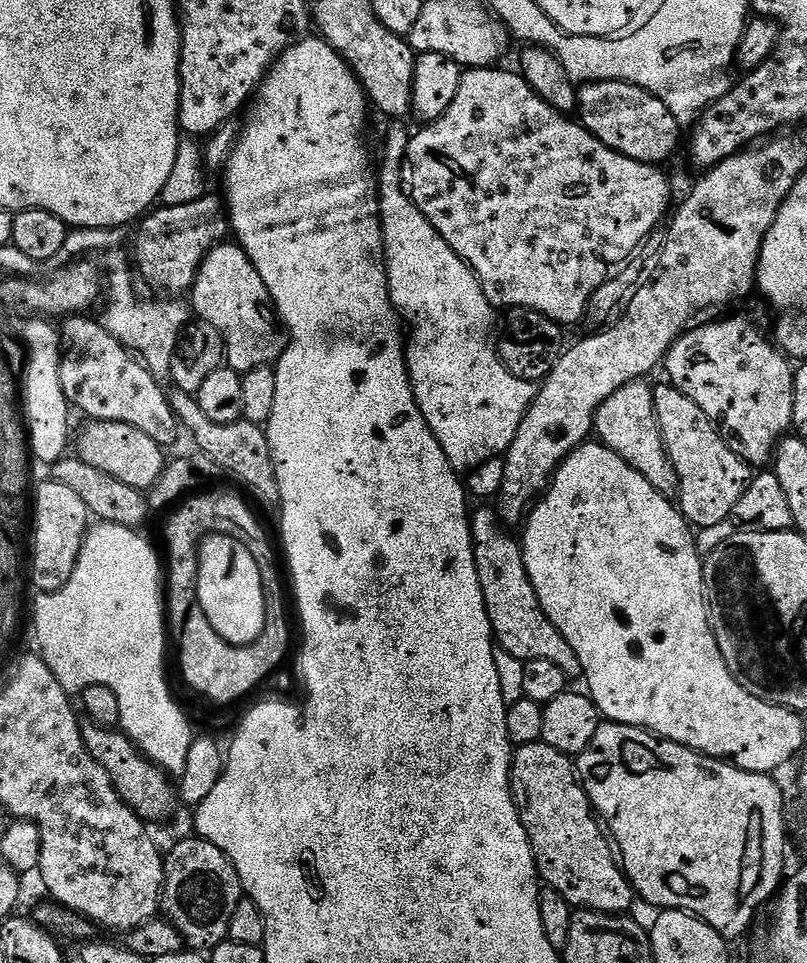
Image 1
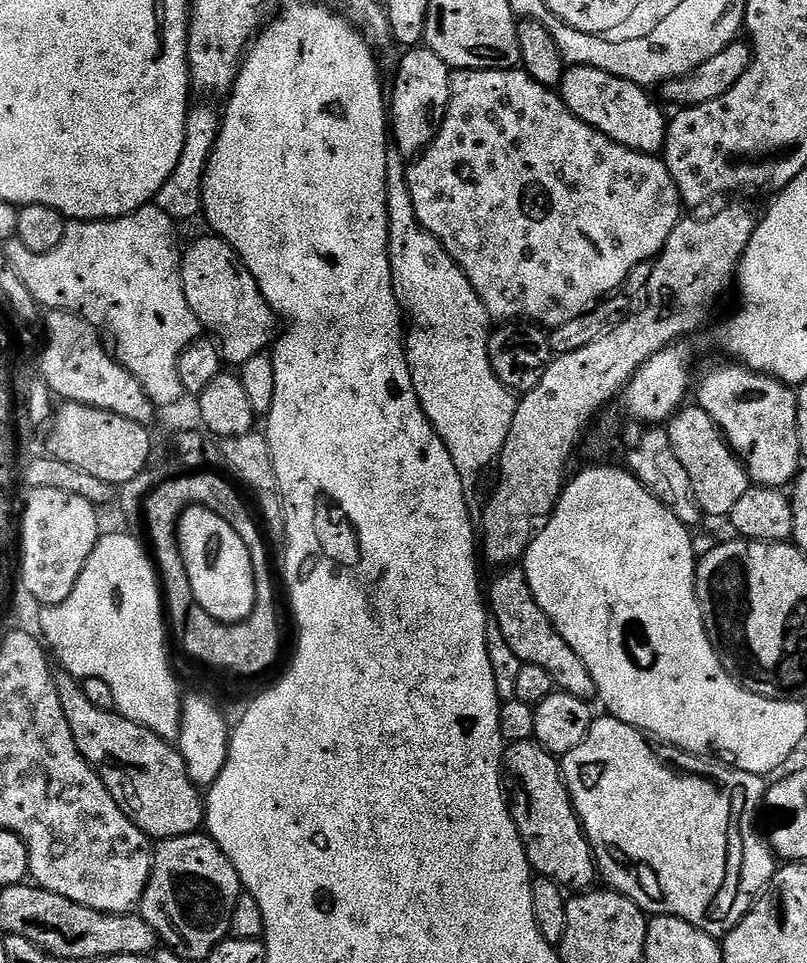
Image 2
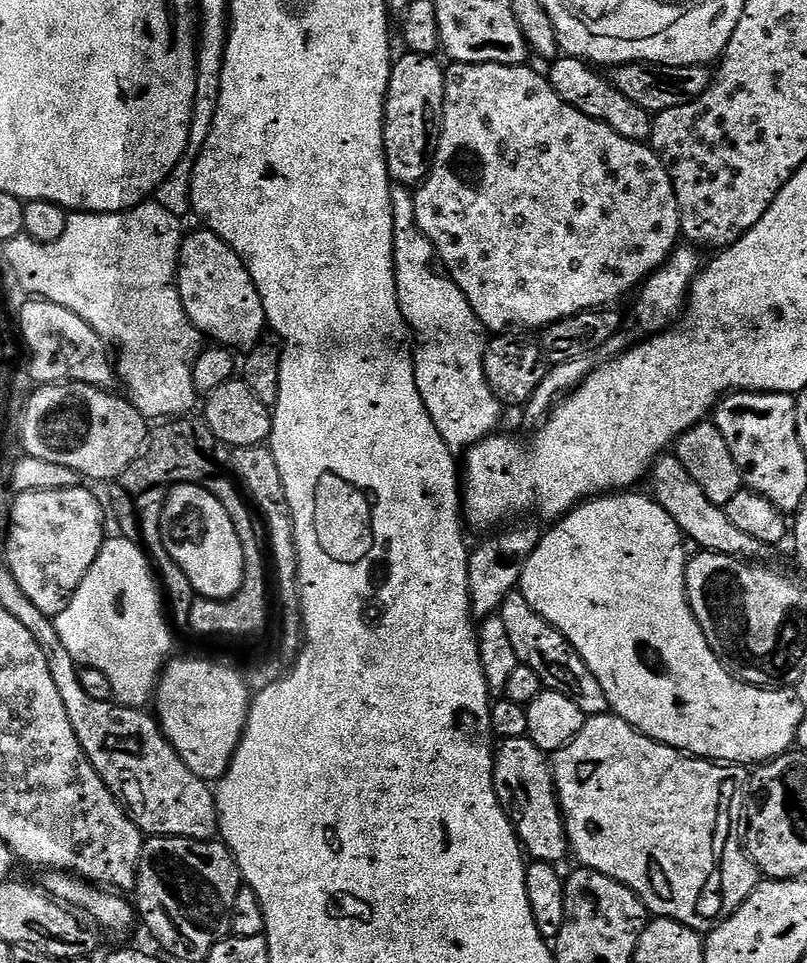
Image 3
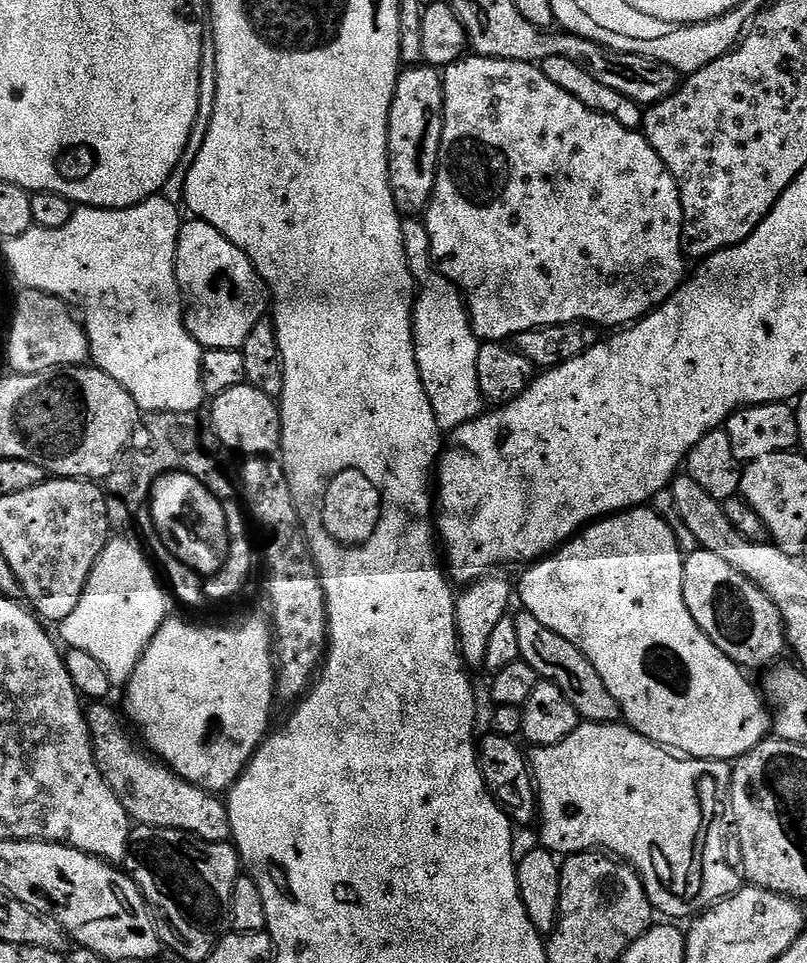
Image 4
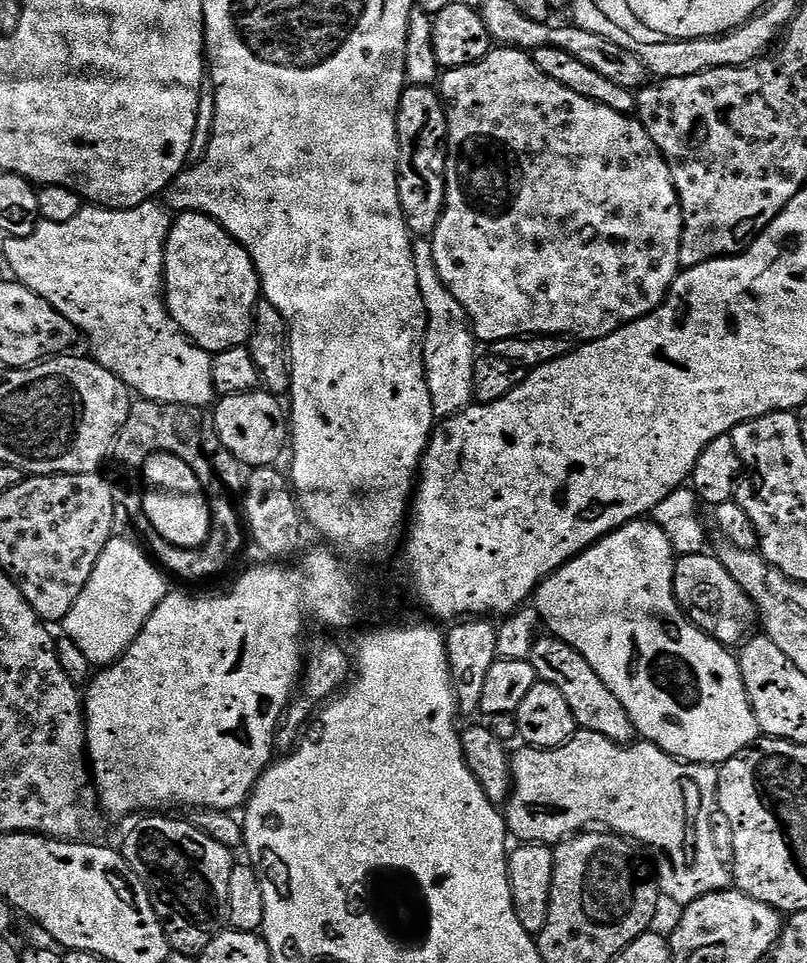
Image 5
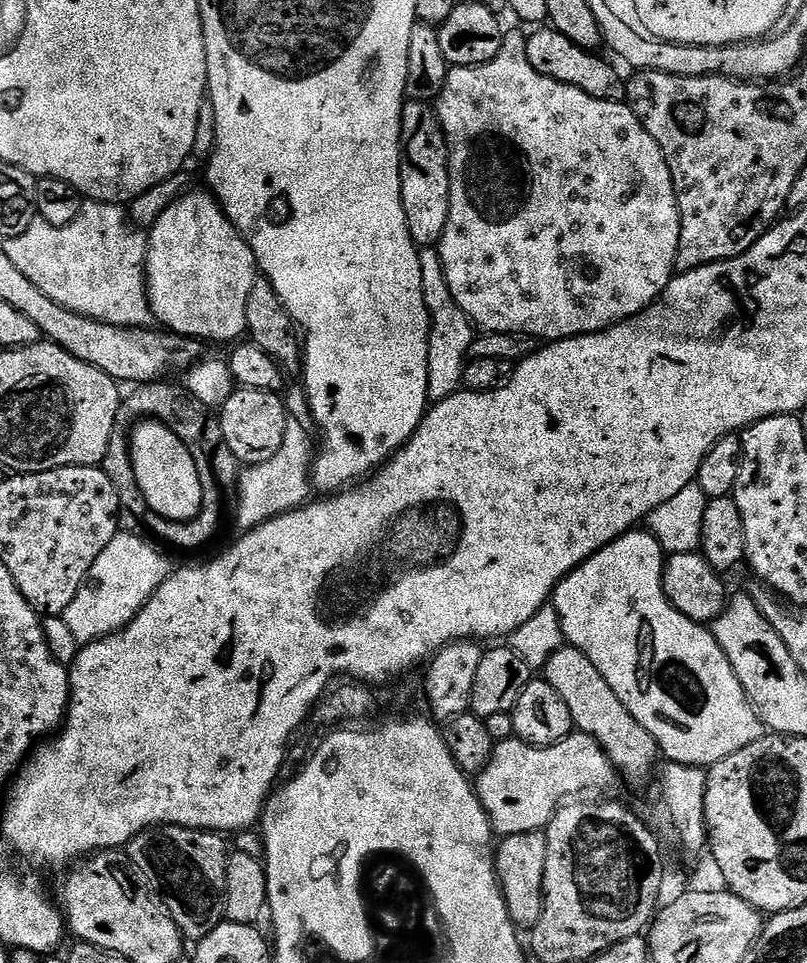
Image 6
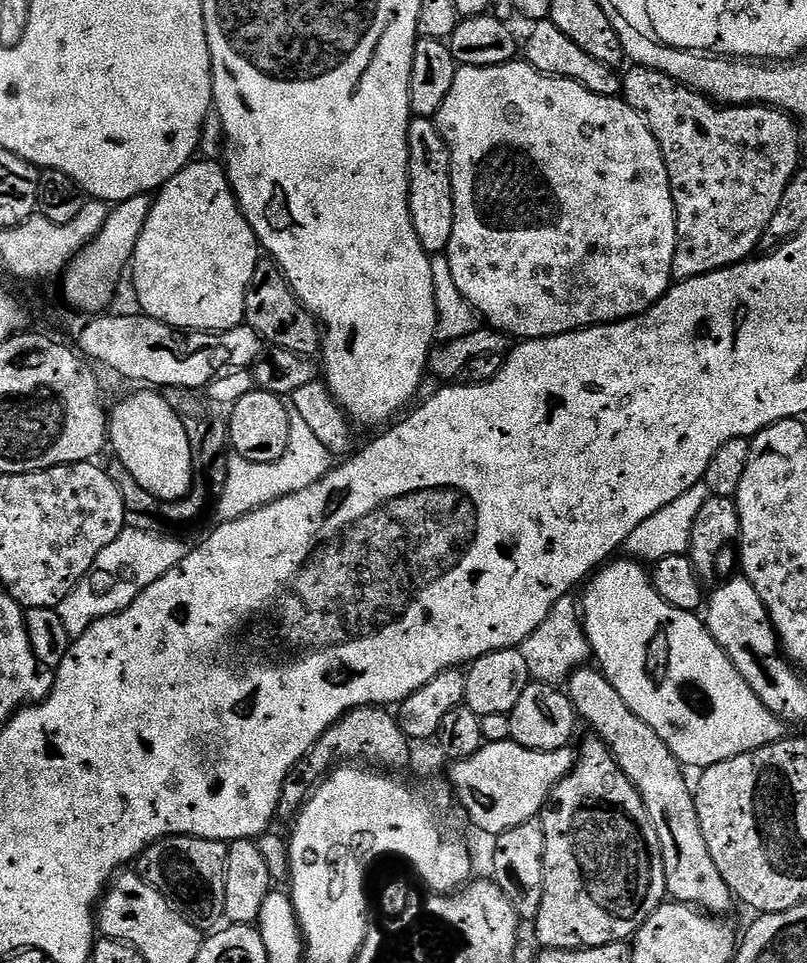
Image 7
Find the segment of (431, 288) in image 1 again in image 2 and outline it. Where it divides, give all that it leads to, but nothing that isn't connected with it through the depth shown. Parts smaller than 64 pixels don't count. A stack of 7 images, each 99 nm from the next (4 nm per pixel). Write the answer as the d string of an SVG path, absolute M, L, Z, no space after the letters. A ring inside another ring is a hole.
M395 150L388 154L388 177L386 178L386 206L388 207L388 257L392 271L394 294L400 303L400 311L406 317L406 351L410 378L418 394L418 402L426 418L434 426L438 438L450 450L454 466L465 486L472 483L500 459L502 446L506 446L506 434L510 434L510 422L514 422L517 397L496 377L490 366L488 343L494 331L494 321L488 315L482 298L470 286L470 278L450 258L440 245L440 240L430 234L418 222L414 214L414 198L410 198L406 158Z

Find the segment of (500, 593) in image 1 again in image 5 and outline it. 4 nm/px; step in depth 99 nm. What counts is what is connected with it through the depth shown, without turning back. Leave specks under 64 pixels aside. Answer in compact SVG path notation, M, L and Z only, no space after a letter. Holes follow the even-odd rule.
M544 634L534 642L527 660L534 666L537 677L543 683L553 684L558 686L558 690L562 690L570 710L574 710L577 725L583 731L602 734L616 744L629 745L637 739L638 733L630 714L626 714L626 706L622 706L622 702L614 698L610 686L606 686L606 682L602 682L602 678L594 674L594 666L590 666L590 662L586 662L586 658L578 654L578 650L564 644L554 635Z

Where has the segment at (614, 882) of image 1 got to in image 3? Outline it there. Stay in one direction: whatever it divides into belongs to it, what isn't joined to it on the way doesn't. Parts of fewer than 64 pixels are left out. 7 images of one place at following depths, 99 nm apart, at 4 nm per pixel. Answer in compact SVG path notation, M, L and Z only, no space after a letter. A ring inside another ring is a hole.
M527 736L522 738L510 738L500 740L495 745L492 758L492 781L498 802L502 810L508 815L508 821L512 823L512 828L516 832L516 837L520 839L520 847L533 861L542 864L559 865L560 860L569 859L570 849L568 847L568 835L564 829L564 815L560 812L560 800L556 797L556 781L554 779L554 769L549 757Z

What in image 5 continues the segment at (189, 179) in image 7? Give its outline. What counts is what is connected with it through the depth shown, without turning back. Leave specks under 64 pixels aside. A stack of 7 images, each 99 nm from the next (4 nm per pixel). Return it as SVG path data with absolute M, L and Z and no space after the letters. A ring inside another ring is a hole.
M181 212L173 219L172 229L168 235L166 250L164 251L164 298L168 306L168 313L172 315L176 325L187 334L192 343L197 344L198 347L210 354L230 350L231 348L245 347L252 336L252 312L255 310L261 296L260 276L256 273L256 267L250 258L250 254L241 244L237 244L236 239L217 220L211 220L209 216L204 216L200 212Z

